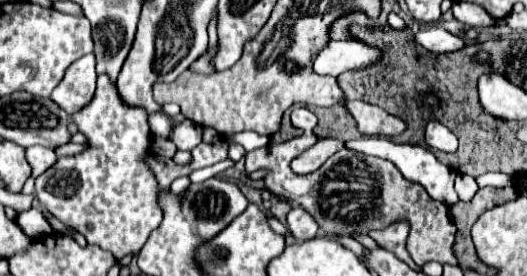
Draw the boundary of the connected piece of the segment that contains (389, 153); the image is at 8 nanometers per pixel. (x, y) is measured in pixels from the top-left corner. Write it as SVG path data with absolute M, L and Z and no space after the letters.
M361 136L361 139L355 139L347 143L347 147L361 151L365 155L375 155L375 157L383 157L394 163L401 171L402 175L411 182L419 183L425 187L429 195L437 201L451 206L459 201L455 189L453 189L453 181L455 181L455 171L451 171L447 165L439 163L435 159L435 155L421 145L397 145L393 141L387 141L383 137Z

